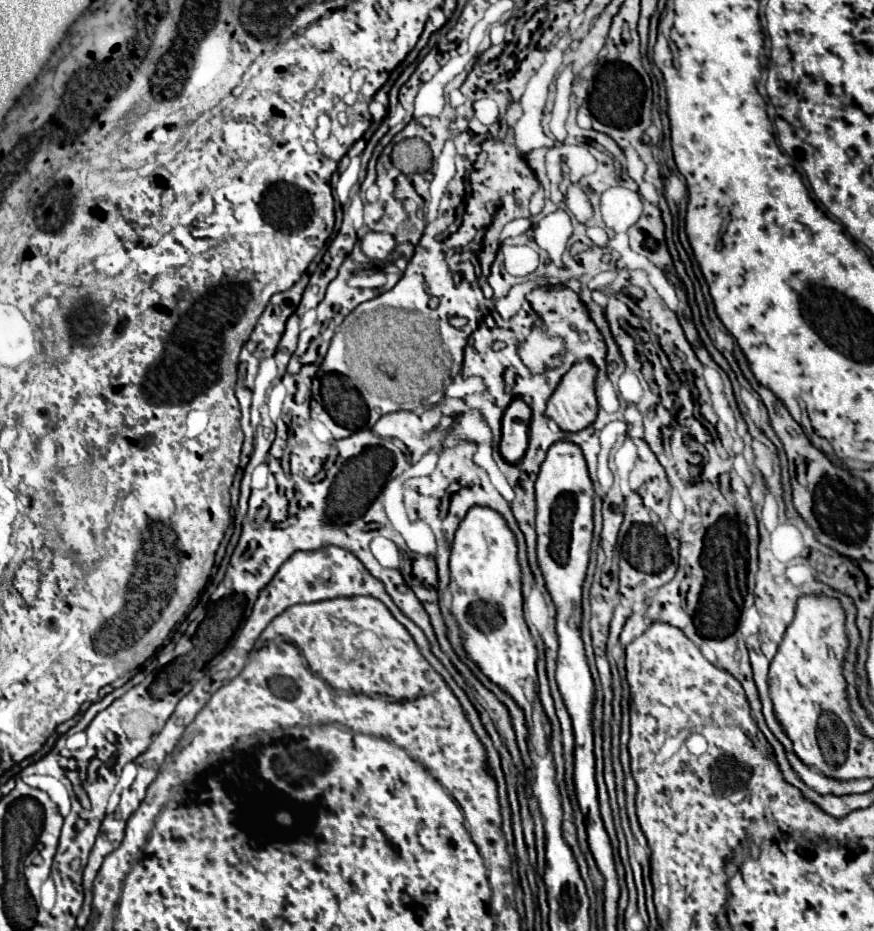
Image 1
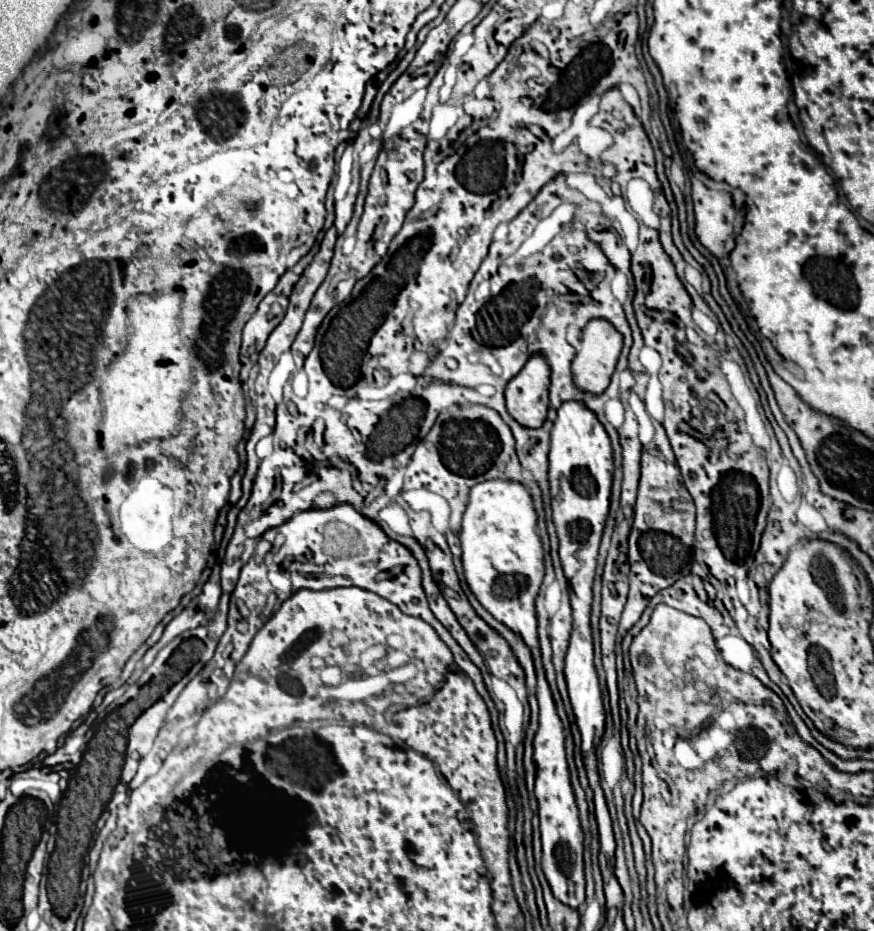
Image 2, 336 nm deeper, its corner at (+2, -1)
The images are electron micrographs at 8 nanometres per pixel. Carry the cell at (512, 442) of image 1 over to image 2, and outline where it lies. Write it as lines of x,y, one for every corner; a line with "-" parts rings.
532,355
522,371
508,381
506,407
522,427
540,427
548,411
550,369
542,355

